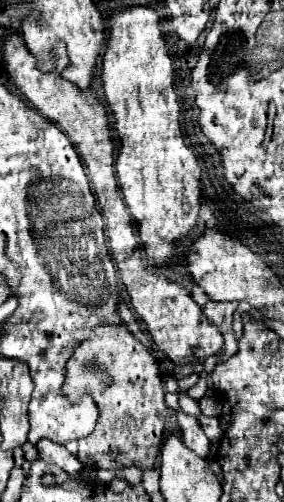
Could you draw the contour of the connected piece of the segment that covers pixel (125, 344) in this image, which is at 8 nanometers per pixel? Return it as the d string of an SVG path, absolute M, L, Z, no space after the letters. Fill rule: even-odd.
M126 322L120 324L98 324L90 330L90 338L82 340L72 358L66 362L66 374L62 384L62 394L66 400L74 402L84 398L86 394L98 402L98 422L92 436L78 440L78 460L88 468L154 468L158 446L164 438L166 428L166 402L164 402L164 384L160 378L160 368L156 358L146 350L146 346L136 340L136 336L128 330ZM94 362L104 366L110 374L110 384L102 386L88 372L88 364Z

